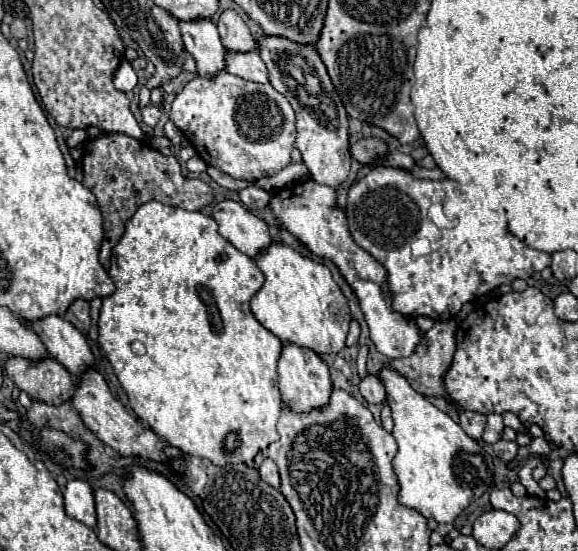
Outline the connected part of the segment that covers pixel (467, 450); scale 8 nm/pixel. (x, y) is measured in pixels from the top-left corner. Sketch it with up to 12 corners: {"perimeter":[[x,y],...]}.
{"perimeter":[[392,368],[400,504],[452,522],[494,464]]}

